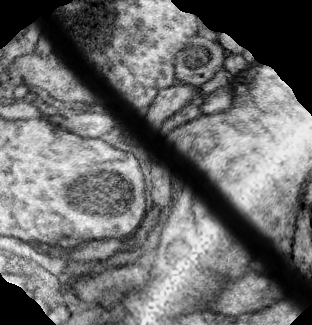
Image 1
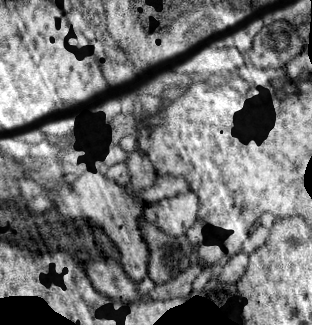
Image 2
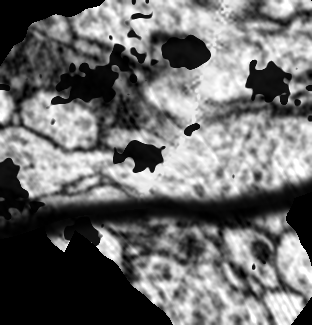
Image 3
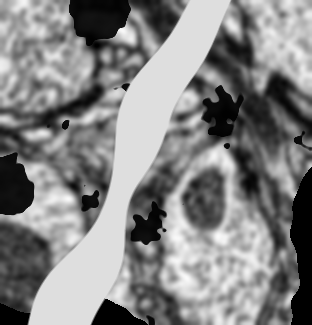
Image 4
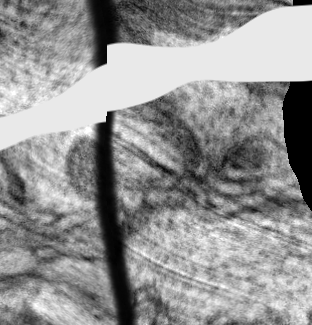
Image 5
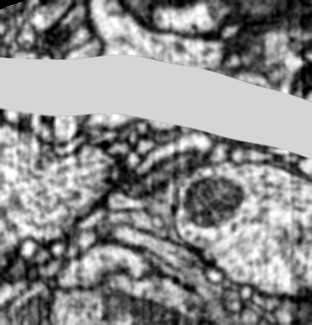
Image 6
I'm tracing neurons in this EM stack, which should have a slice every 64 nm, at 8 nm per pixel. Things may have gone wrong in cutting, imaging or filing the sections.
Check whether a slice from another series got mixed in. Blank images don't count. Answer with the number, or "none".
3

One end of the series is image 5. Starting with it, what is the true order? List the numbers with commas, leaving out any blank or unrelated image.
5, 6, 2, 1, 4

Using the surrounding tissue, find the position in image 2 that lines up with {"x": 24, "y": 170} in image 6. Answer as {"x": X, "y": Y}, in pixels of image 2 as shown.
{"x": 225, "y": 178}

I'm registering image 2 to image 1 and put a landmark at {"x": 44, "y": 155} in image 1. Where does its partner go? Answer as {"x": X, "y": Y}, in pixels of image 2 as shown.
{"x": 69, "y": 72}

